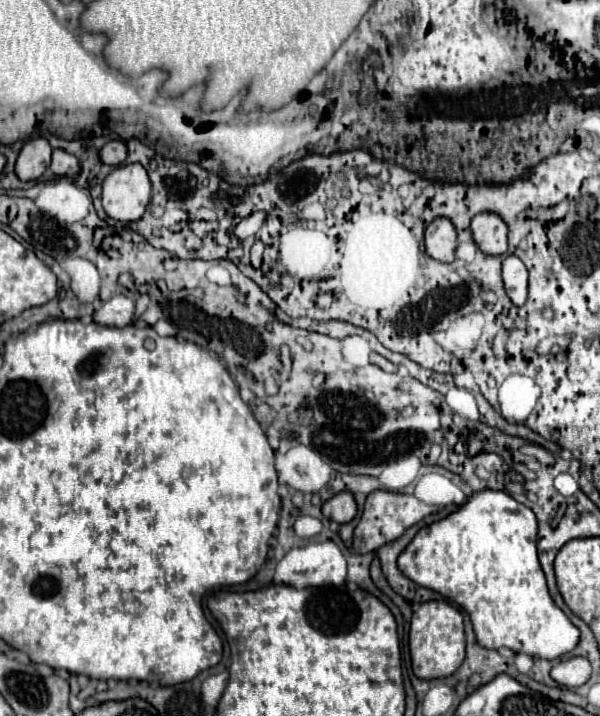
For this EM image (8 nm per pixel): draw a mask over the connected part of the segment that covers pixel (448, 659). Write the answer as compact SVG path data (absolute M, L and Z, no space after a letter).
M447 601L421 603L411 619L409 649L411 649L413 673L419 679L439 679L453 675L465 659L463 615L459 613L459 609L449 605Z

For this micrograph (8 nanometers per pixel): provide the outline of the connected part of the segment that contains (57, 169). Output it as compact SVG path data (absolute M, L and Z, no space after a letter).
M55 149L53 159L51 159L51 171L59 177L77 177L79 161L75 155L71 155L63 149Z

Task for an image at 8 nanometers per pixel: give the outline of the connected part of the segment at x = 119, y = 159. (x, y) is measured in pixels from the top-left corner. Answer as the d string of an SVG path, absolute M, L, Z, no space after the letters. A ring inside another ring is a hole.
M109 141L99 151L99 159L105 165L121 165L125 161L125 157L127 157L127 147L123 141Z

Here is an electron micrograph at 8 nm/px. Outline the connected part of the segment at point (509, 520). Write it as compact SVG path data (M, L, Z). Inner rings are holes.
M479 491L469 501L443 521L421 529L409 547L399 557L399 569L417 585L425 585L451 599L469 613L479 645L487 649L509 647L515 653L527 653L541 659L561 659L571 653L581 639L581 631L553 603L547 581L537 557L537 519L535 513L517 503L505 491Z

